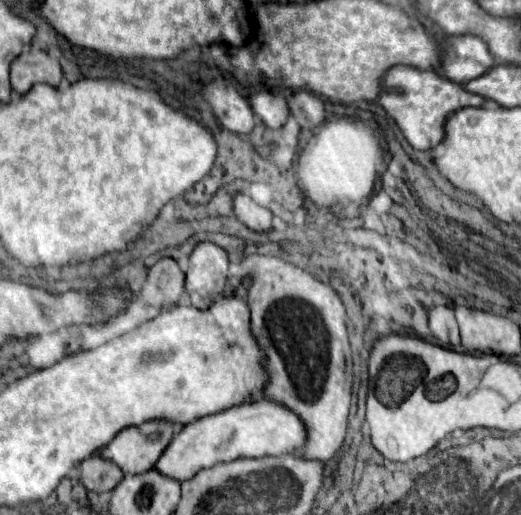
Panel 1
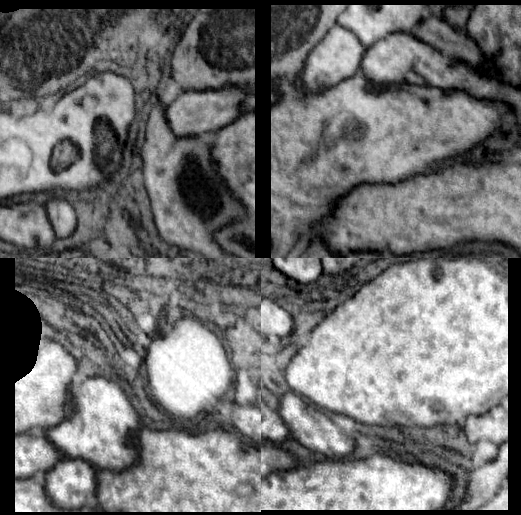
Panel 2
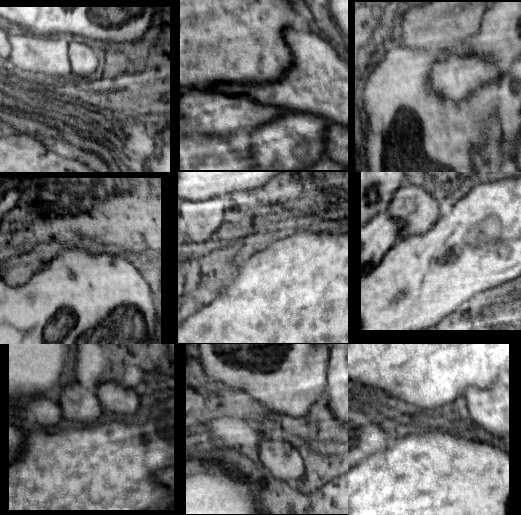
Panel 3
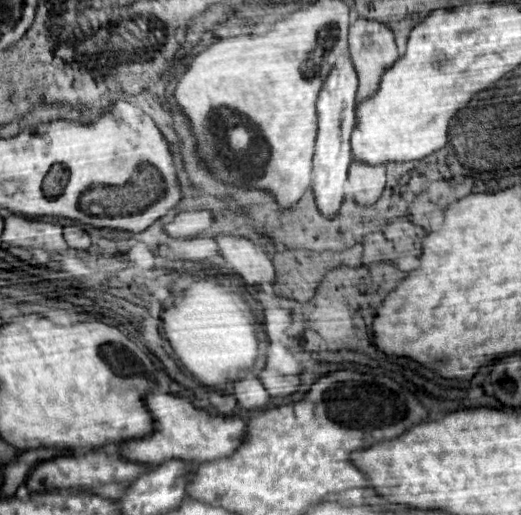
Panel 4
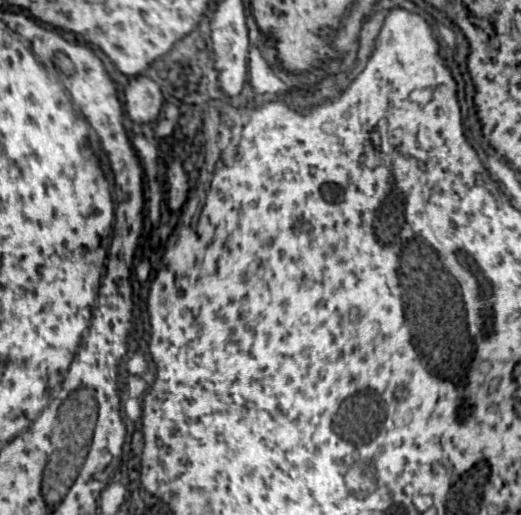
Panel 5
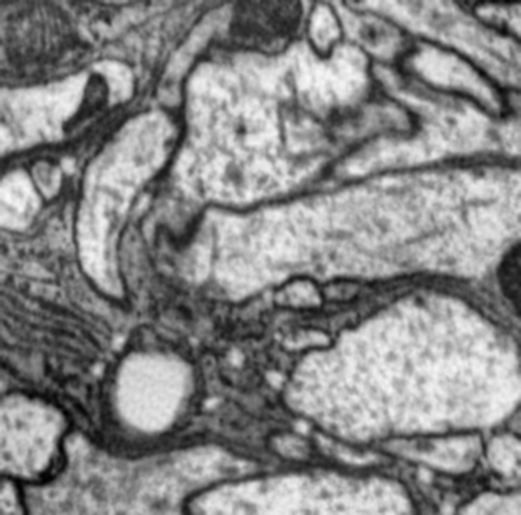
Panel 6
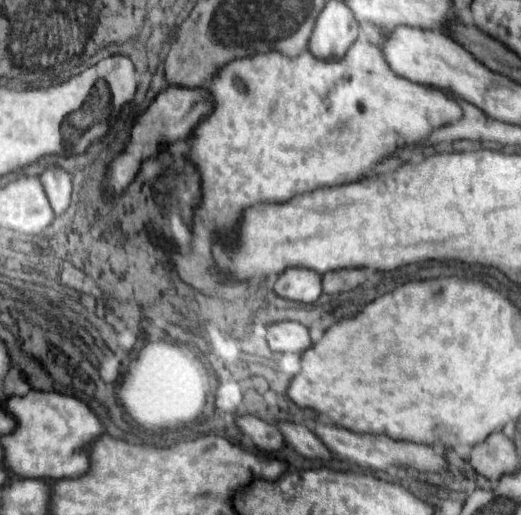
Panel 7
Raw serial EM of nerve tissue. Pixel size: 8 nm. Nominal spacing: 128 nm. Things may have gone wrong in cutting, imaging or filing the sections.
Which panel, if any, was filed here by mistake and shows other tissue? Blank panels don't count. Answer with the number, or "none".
5

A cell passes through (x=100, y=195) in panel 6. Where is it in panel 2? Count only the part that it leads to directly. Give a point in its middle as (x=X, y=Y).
(x=194, y=113)

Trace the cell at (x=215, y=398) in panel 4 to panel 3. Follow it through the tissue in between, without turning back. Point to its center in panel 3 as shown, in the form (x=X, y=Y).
(x=47, y=412)

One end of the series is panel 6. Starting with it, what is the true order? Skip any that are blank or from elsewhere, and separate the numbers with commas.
6, 7, 2, 1, 3, 4

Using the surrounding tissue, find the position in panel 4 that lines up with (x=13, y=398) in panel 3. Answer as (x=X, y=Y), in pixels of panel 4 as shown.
(x=199, y=397)

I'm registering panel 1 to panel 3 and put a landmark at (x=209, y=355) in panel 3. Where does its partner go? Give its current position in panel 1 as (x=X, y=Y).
(x=320, y=323)

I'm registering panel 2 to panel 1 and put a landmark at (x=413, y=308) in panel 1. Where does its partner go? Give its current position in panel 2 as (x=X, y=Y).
(x=98, y=234)

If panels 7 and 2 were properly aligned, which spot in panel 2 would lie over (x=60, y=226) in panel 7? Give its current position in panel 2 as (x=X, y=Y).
(x=56, y=238)

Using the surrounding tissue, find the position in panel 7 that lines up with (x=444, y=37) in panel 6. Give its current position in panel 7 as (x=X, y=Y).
(x=448, y=35)

